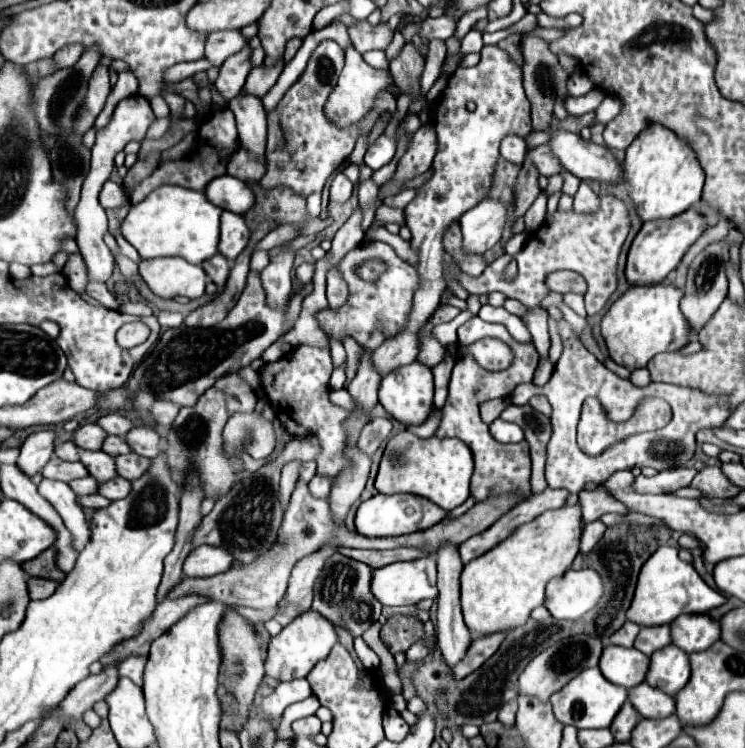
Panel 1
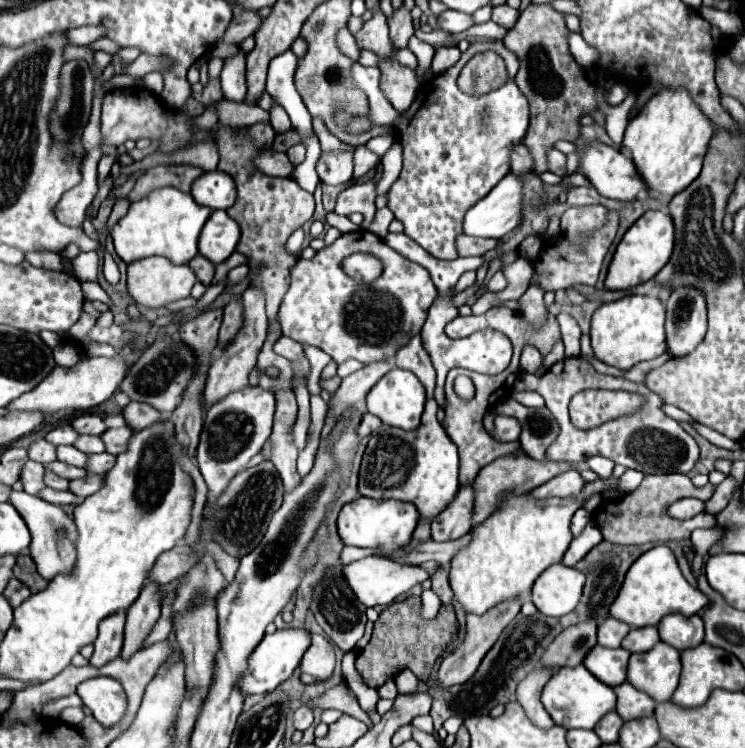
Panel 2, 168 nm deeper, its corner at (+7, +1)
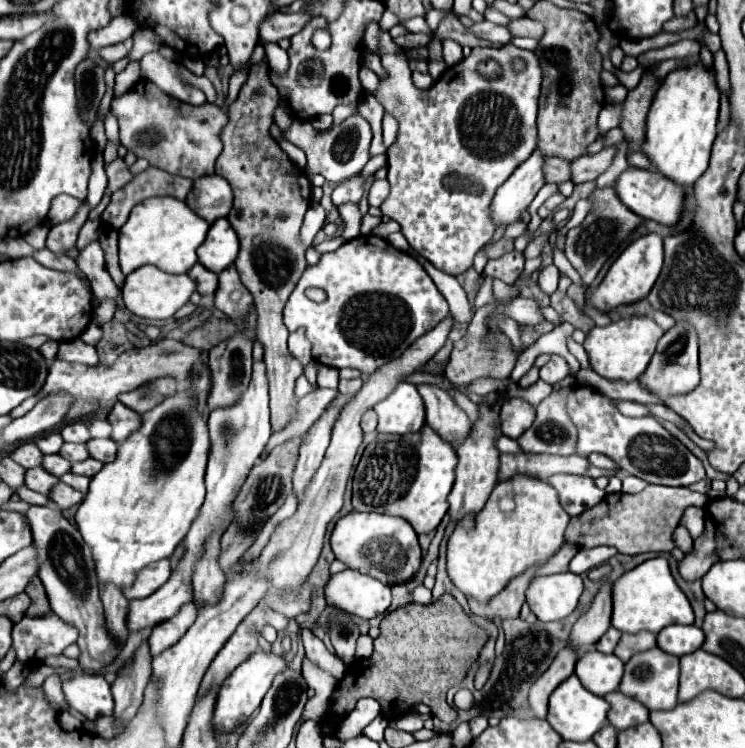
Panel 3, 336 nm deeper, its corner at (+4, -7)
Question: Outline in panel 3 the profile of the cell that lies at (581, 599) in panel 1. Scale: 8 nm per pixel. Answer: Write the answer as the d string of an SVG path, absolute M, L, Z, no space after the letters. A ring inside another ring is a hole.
M551 574L539 576L529 584L527 604L541 622L567 618L579 602L583 580L577 574Z

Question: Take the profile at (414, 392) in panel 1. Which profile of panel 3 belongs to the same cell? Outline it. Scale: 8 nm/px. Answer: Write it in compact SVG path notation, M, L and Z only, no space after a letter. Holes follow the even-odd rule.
M399 382L397 388L375 408L379 418L379 432L387 434L407 434L419 432L425 424L425 404L417 392L415 384Z

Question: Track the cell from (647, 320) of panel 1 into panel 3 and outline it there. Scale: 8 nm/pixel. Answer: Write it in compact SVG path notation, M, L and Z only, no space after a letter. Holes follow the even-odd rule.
M635 316L635 318L621 318L611 322L609 326L595 326L585 340L585 350L589 354L593 370L607 378L607 380L637 380L649 366L657 342L663 336L663 328L649 316Z

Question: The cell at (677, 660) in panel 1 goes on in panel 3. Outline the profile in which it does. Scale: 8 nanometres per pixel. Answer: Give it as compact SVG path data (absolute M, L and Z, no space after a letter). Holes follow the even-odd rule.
M659 648L641 652L633 656L625 664L625 674L621 680L619 690L641 704L645 704L649 710L671 710L677 706L677 688L679 688L679 658L671 656Z

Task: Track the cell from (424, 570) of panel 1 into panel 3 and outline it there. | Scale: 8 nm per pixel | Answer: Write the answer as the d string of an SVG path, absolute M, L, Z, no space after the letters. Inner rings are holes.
M343 570L333 574L325 586L327 604L335 604L345 612L351 612L359 618L375 618L387 612L391 606L391 586L361 574L357 570Z

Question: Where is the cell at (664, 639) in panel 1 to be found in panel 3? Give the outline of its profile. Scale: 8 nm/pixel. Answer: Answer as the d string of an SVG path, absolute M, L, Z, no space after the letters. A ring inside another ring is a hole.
M639 632L639 634L623 634L621 642L615 648L615 654L623 660L629 662L631 656L635 656L637 652L645 652L657 646L657 636L651 632Z

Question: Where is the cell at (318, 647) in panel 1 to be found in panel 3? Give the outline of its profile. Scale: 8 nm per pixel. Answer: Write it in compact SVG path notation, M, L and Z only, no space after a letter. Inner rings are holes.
M261 648L255 652L253 658L245 660L245 664L239 664L233 670L233 674L219 688L219 696L217 696L217 704L215 704L215 714L213 714L215 730L231 732L235 726L245 722L255 712L255 708L261 704L261 700L267 694L267 688L273 684L275 676L281 674L285 668L287 668L287 660L285 660L283 654L265 652Z

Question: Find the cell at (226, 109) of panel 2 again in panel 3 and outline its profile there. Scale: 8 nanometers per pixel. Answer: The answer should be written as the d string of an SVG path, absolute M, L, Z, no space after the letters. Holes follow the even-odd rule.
M361 114L349 116L341 126L317 136L317 130L311 128L307 120L293 120L293 124L283 130L283 138L299 146L307 154L307 170L311 174L321 174L329 182L341 184L353 176L359 176L363 166L369 162L369 144L371 144L371 126Z

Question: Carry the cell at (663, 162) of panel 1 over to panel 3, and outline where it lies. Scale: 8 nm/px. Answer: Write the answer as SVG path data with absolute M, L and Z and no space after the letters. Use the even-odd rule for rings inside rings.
M703 66L679 68L671 72L655 92L647 114L641 152L649 158L655 172L679 186L691 186L709 168L711 146L717 136L717 116L719 90L715 84L715 74Z

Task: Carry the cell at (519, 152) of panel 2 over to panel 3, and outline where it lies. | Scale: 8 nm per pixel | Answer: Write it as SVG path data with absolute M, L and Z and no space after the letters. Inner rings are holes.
M545 158L545 182L547 184L559 184L571 178L571 170L569 170L567 160L561 158Z

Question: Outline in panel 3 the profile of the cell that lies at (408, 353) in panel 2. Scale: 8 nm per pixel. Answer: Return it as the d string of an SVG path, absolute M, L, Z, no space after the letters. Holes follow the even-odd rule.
M417 384L425 402L425 420L433 430L455 446L455 438L465 436L471 430L469 418L453 404L451 396L435 384Z

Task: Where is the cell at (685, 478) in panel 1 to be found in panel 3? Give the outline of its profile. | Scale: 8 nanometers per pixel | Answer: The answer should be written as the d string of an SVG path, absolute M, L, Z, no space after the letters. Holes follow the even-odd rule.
M515 476L491 492L473 530L457 526L447 544L447 574L453 584L481 604L501 592L521 572L547 562L565 544L569 514L561 508L557 492L543 480Z

